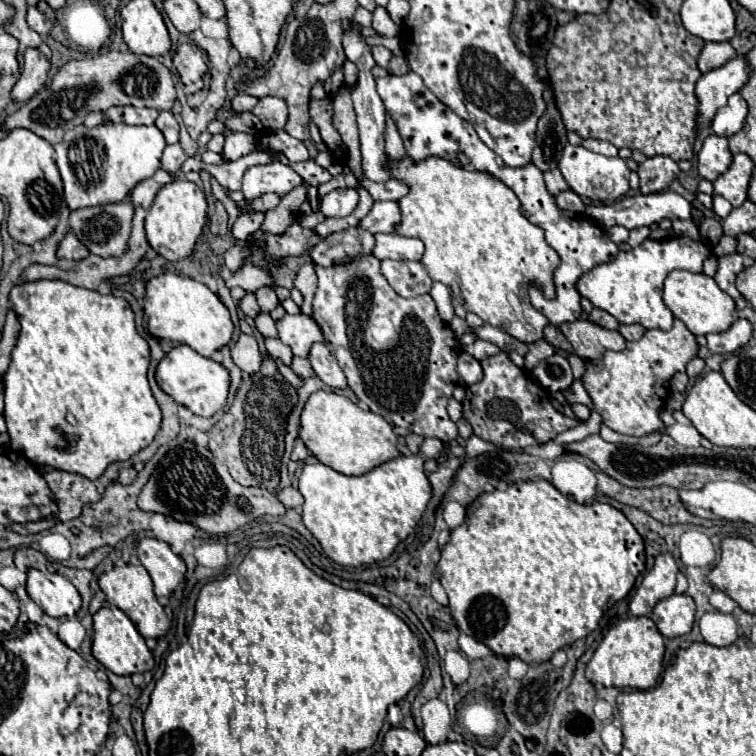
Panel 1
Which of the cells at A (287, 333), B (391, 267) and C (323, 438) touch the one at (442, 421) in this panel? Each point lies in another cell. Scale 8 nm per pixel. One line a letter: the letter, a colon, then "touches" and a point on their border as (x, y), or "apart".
A: touches (319, 327)
B: touches (393, 288)
C: touches (377, 414)

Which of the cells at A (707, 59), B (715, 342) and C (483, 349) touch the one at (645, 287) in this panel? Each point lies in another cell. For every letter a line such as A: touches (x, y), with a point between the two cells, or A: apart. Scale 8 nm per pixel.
A: apart
B: apart
C: apart

